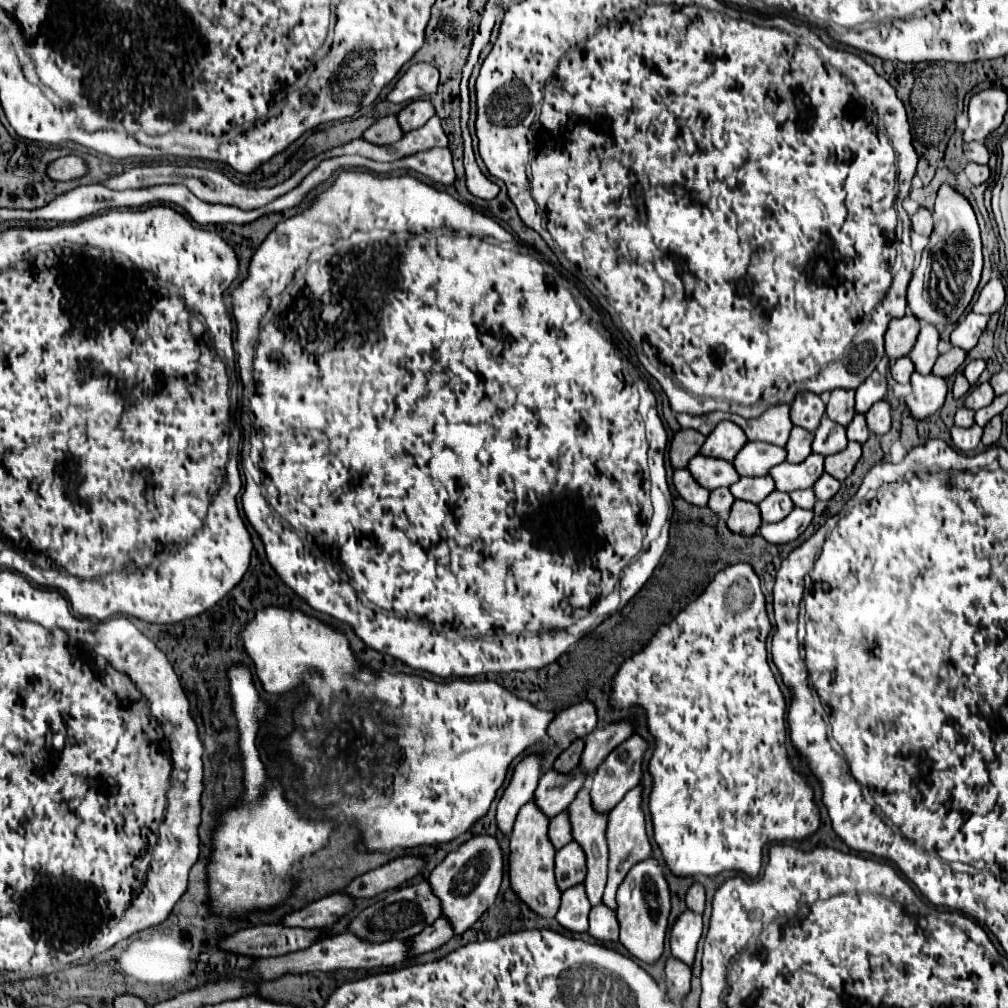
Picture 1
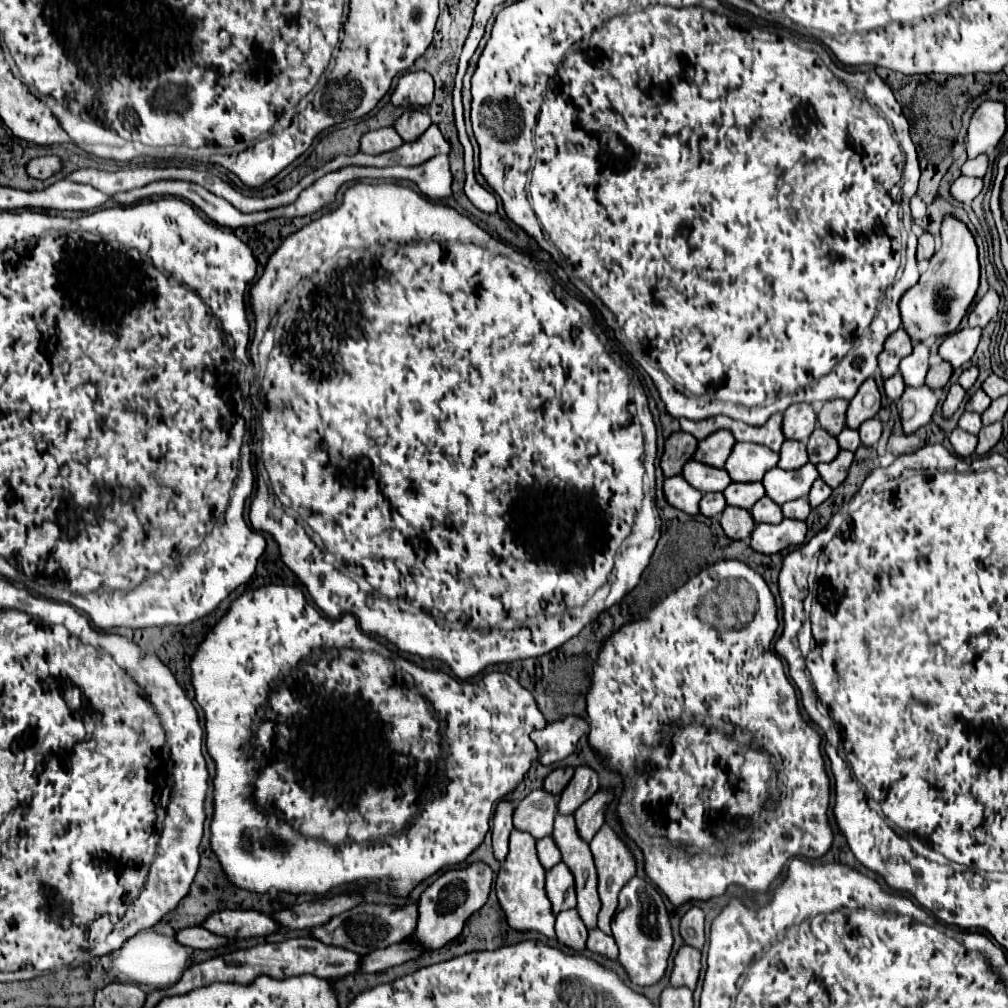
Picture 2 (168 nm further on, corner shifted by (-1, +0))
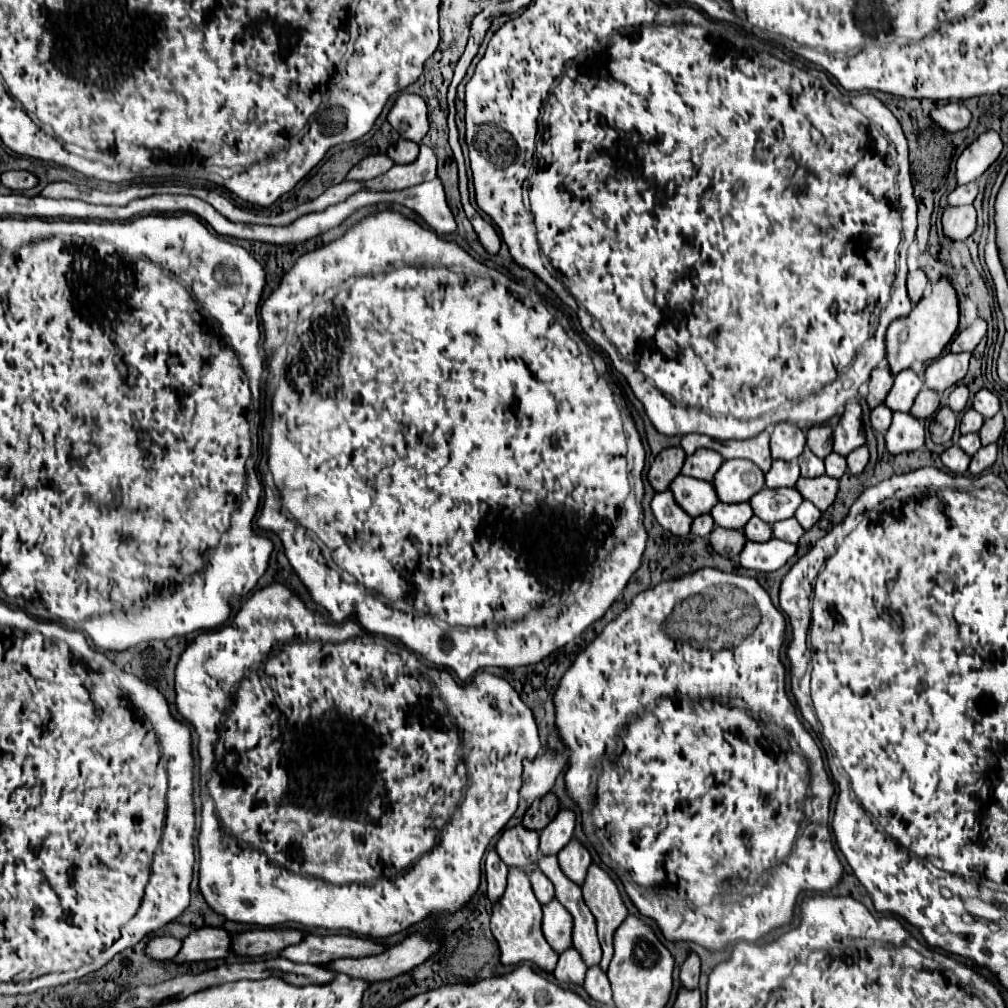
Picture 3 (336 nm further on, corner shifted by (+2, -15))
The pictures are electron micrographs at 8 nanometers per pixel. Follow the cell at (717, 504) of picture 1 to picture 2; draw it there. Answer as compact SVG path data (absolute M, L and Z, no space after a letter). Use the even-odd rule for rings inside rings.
M722 492L704 494L702 500L700 500L700 512L702 512L704 516L708 516L708 518L718 516L724 508L726 508L726 498L722 496Z

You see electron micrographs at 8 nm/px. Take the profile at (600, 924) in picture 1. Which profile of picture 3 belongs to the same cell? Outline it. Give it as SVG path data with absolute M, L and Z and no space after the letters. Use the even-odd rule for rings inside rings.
M599 965L587 969L587 977L585 977L583 987L593 1001L599 1001L599 1003L605 1003L605 1005L611 1003L611 985L609 985L609 979L601 971Z

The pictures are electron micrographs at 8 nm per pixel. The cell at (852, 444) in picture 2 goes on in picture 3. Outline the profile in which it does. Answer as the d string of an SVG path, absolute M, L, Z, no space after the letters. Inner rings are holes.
M831 453L827 455L825 459L825 473L833 479L841 479L841 475L847 471L847 463L845 463L845 457L837 455L837 453Z

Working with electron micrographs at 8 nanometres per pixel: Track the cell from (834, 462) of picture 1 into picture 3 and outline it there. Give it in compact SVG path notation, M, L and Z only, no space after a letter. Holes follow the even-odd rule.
M821 475L821 477L815 477L815 479L803 479L801 477L795 483L795 489L803 495L805 501L811 501L815 507L825 511L835 501L839 481L835 481L827 475Z

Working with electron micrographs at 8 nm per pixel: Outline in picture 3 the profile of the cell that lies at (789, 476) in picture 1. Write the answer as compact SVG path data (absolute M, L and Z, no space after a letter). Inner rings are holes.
M781 487L781 489L761 489L755 497L751 497L749 505L759 519L773 525L777 521L793 517L801 501L803 497L793 487Z

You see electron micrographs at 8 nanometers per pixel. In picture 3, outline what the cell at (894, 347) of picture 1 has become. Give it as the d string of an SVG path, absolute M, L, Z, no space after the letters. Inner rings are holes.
M889 367L885 369L875 369L869 377L869 393L867 393L867 405L871 409L875 409L877 405L881 405L889 393L889 389L893 387L893 375L889 371Z

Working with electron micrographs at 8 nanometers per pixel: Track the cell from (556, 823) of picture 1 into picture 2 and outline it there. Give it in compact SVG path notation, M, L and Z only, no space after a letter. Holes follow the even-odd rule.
M544 836L542 840L538 840L536 848L538 848L538 858L542 860L542 866L546 870L562 860L562 856L558 856L558 848L554 848L554 838L552 836Z

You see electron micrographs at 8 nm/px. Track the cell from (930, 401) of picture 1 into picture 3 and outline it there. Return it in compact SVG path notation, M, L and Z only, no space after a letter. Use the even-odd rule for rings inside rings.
M893 413L891 427L885 433L885 447L891 455L923 449L925 429L923 423L909 413Z

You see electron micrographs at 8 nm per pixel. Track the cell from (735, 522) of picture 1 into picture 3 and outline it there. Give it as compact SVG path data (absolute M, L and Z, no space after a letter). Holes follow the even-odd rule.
M715 527L711 531L711 547L725 557L737 557L745 545L745 535L743 531L735 531L735 529L723 529L723 527Z

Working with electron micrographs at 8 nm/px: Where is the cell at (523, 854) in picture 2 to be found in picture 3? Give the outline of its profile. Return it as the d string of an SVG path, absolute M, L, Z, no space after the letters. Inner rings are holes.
M509 869L509 883L503 897L493 905L491 915L491 933L501 951L503 965L517 965L517 963L535 963L539 969L553 973L557 965L557 953L549 947L545 937L541 935L541 905L531 891L529 877L521 869Z

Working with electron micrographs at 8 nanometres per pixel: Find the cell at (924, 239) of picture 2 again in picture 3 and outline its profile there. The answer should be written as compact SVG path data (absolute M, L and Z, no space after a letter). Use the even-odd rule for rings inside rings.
M921 271L909 275L909 279L907 279L907 291L909 291L909 299L911 299L913 305L923 297L925 287L927 287L927 277Z

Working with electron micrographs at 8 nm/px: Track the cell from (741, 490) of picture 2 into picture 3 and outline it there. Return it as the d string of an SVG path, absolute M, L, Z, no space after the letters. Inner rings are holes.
M717 503L711 509L711 517L715 519L715 525L725 529L743 529L745 523L753 517L749 503Z

